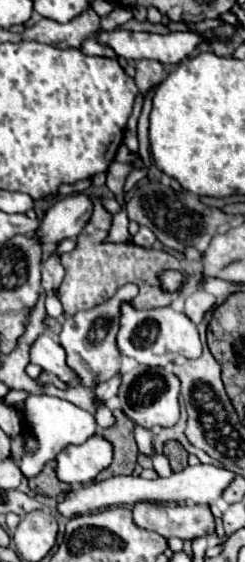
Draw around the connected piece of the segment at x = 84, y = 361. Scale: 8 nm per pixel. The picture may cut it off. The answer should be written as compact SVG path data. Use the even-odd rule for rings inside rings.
M135 284L121 286L105 304L97 304L89 310L77 312L67 318L63 330L59 334L61 344L67 352L67 364L81 376L85 386L93 386L93 376L97 376L97 384L113 378L121 368L121 352L117 348L117 328L121 318L121 304L131 302L137 296L139 288Z

